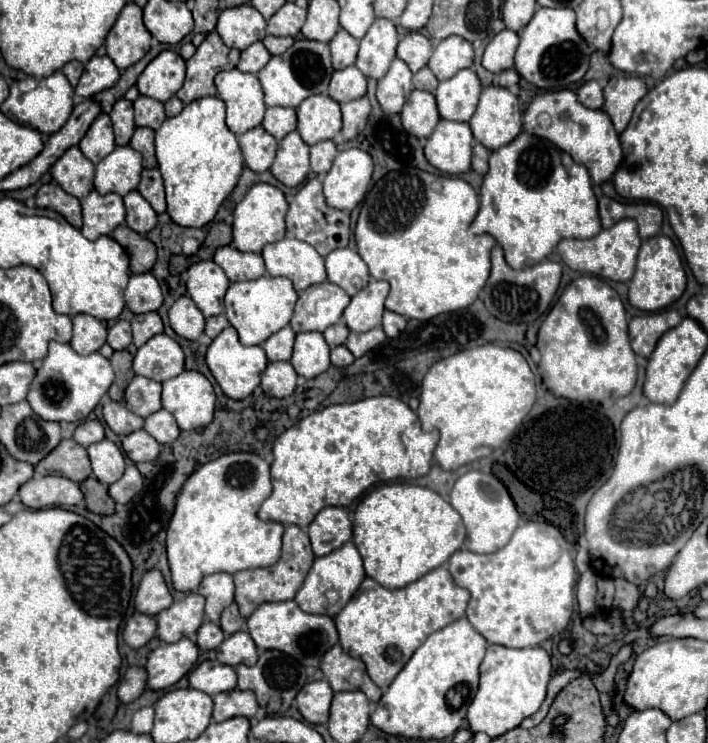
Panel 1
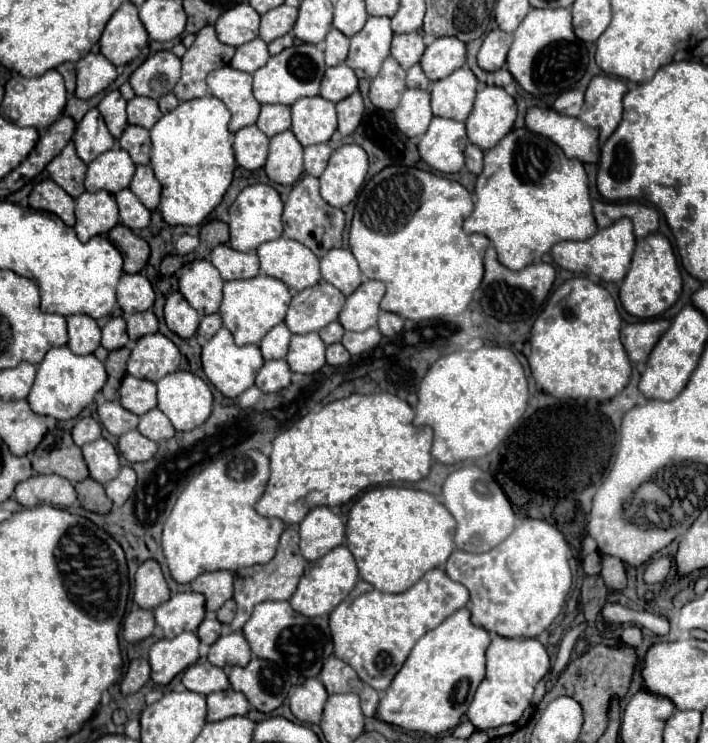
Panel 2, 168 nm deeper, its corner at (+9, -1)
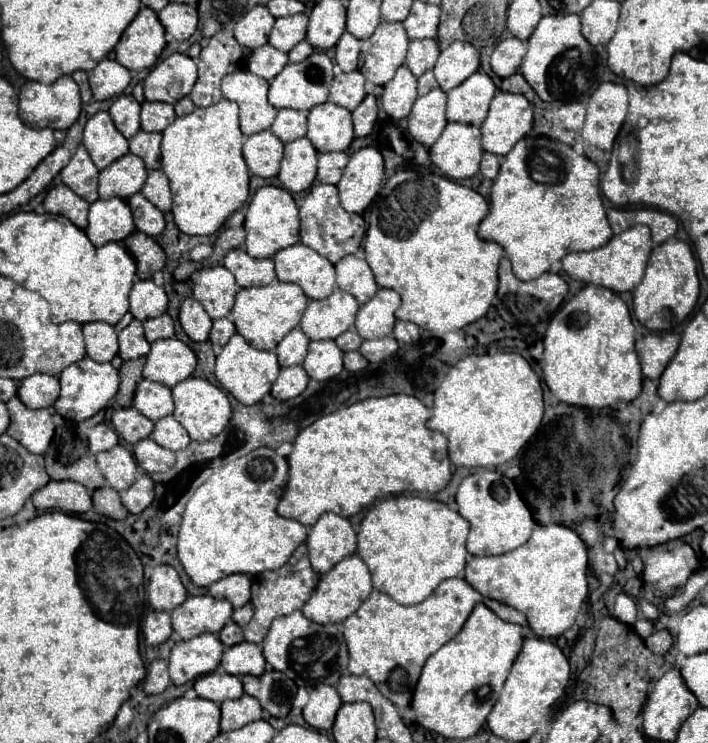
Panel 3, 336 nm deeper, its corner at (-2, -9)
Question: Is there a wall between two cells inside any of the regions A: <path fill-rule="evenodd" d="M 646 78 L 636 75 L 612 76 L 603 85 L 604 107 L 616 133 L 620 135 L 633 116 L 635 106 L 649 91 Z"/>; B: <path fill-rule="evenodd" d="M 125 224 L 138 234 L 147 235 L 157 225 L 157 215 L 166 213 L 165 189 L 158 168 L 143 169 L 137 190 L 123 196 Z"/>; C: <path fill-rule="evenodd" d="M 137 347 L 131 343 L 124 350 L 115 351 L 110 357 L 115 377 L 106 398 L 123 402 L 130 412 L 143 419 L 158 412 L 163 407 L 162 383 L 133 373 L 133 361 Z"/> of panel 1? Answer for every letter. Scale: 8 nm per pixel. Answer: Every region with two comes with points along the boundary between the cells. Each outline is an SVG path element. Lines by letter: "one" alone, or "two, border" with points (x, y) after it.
A: one
B: two, border (137, 189), (148, 202), (157, 214)
C: two, border (134, 374), (126, 384), (123, 401)

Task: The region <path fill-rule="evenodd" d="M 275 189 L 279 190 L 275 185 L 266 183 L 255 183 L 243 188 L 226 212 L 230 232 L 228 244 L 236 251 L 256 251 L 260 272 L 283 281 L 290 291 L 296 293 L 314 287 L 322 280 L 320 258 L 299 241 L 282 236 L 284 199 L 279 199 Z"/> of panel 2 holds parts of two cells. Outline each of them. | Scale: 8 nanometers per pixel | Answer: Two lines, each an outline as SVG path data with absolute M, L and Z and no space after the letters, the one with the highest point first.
M255 183L244 187L226 212L230 238L228 244L236 251L256 251L259 245L282 237L284 232L282 214L284 199L279 199L277 187L273 184Z
M279 237L256 250L260 272L283 281L293 293L314 287L322 280L320 258L299 241Z

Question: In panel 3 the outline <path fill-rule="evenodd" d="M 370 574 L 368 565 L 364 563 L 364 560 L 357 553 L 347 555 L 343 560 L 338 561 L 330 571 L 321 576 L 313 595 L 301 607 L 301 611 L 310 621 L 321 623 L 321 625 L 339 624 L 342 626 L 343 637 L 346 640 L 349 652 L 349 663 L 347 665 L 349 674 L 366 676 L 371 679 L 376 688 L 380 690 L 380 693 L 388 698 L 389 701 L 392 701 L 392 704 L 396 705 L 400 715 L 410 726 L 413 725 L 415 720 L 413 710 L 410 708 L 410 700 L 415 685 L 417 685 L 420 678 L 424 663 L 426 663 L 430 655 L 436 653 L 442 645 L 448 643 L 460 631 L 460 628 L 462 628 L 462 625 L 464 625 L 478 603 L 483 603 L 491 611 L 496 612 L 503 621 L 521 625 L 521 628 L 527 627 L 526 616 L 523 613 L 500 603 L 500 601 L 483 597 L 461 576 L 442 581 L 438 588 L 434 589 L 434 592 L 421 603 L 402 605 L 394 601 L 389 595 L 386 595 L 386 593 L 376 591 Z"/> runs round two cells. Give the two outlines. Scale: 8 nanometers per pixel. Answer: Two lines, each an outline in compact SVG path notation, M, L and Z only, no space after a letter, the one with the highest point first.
M357 553L347 555L338 561L330 571L324 573L317 583L313 595L301 607L302 613L308 620L321 623L321 625L341 624L362 605L363 601L371 595L373 584L370 569Z
M461 576L442 581L428 598L414 605L397 603L386 593L376 591L374 583L372 584L371 595L353 615L340 624L349 652L347 669L349 674L371 679L380 693L396 705L400 715L410 726L415 720L410 700L424 663L460 631L478 603L483 603L496 612L503 621L521 625L521 628L527 627L526 616L523 613L500 601L483 597Z

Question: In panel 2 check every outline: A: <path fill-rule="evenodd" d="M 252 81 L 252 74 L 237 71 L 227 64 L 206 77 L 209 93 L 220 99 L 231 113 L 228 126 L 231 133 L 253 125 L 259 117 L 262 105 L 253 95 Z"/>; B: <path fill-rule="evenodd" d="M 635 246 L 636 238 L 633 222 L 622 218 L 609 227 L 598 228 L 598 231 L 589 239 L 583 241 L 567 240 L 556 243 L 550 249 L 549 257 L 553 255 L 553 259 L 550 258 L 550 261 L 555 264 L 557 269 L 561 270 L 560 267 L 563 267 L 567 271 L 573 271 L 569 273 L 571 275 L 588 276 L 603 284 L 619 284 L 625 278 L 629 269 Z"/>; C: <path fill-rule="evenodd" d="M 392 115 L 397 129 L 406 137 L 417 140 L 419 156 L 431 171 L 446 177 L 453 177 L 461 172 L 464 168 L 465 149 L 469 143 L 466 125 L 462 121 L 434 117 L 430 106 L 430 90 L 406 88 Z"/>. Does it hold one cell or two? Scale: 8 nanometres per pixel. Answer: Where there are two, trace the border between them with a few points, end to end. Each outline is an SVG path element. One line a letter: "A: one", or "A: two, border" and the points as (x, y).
A: one
B: one
C: two, border (434, 117), (425, 131), (416, 139)

